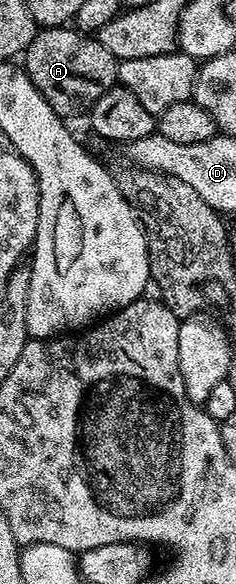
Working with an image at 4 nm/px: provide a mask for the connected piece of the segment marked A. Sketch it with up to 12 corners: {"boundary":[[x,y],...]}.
{"boundary":[[73,27],[42,28],[25,74],[62,115],[118,84],[117,58]]}

